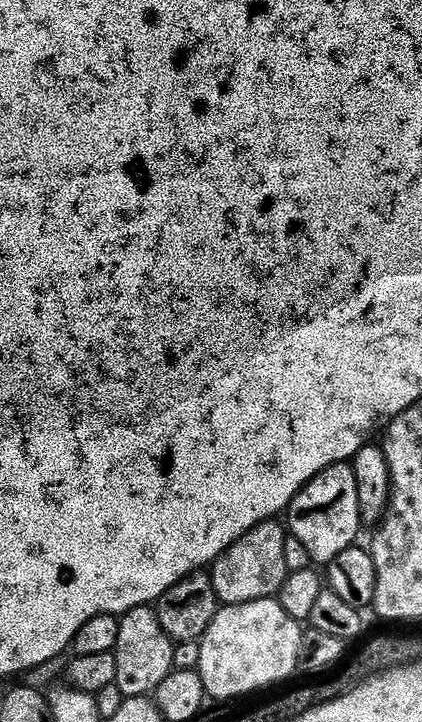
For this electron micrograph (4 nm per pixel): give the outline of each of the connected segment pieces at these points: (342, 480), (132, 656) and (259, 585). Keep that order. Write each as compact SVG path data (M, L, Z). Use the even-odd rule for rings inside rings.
M351 463L335 464L329 468L323 468L308 485L301 490L289 506L286 513L286 528L291 536L298 538L306 550L310 550L310 558L320 566L332 563L342 550L353 547L357 543L356 535L362 529L360 518L360 499L358 498L358 478L354 474Z
M152 606L131 608L119 617L120 629L116 643L118 690L125 698L129 696L151 697L162 682L175 669L175 652L178 649L173 639L159 624L157 609Z
M279 519L267 520L250 530L211 565L213 588L221 605L245 604L279 597L289 570L286 566L286 542L289 533Z

